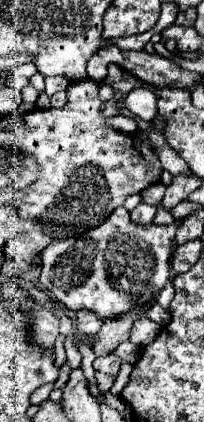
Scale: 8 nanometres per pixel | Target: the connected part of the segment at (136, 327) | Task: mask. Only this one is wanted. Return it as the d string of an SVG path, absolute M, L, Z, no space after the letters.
M138 318L134 320L132 324L132 334L130 334L130 342L136 346L136 348L144 348L146 344L150 344L158 332L162 330L160 324L148 320L148 318Z

